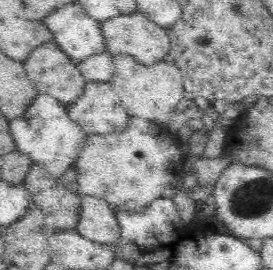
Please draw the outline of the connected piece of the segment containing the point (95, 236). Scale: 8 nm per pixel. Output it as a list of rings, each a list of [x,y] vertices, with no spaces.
[[[81,195],[81,199],[80,219],[75,229],[78,234],[101,244],[109,244],[120,236],[117,212],[112,206],[96,196]]]

